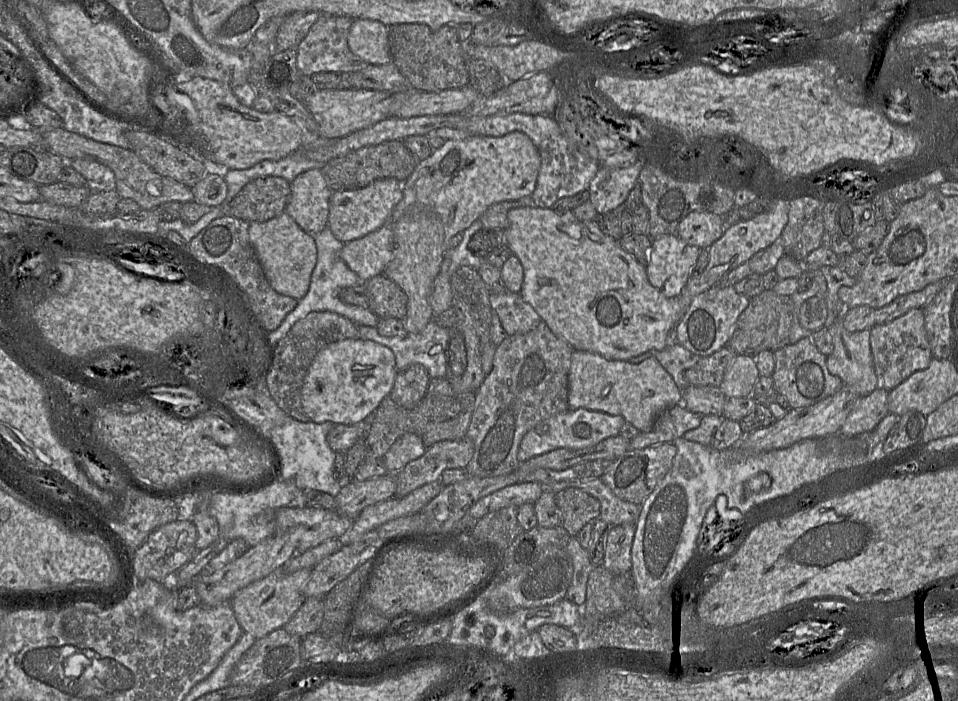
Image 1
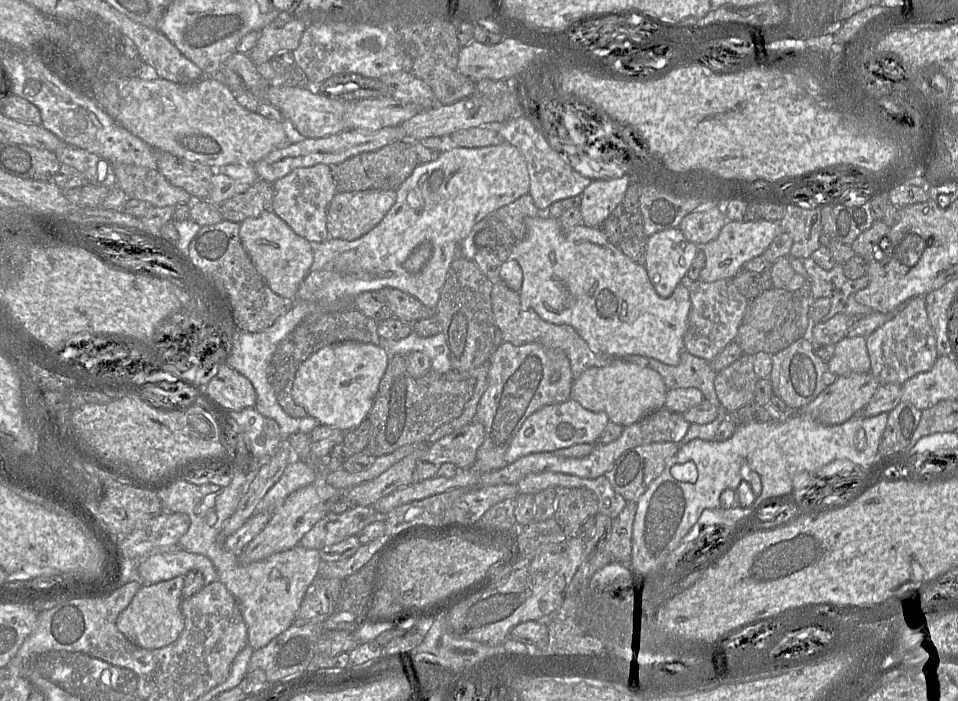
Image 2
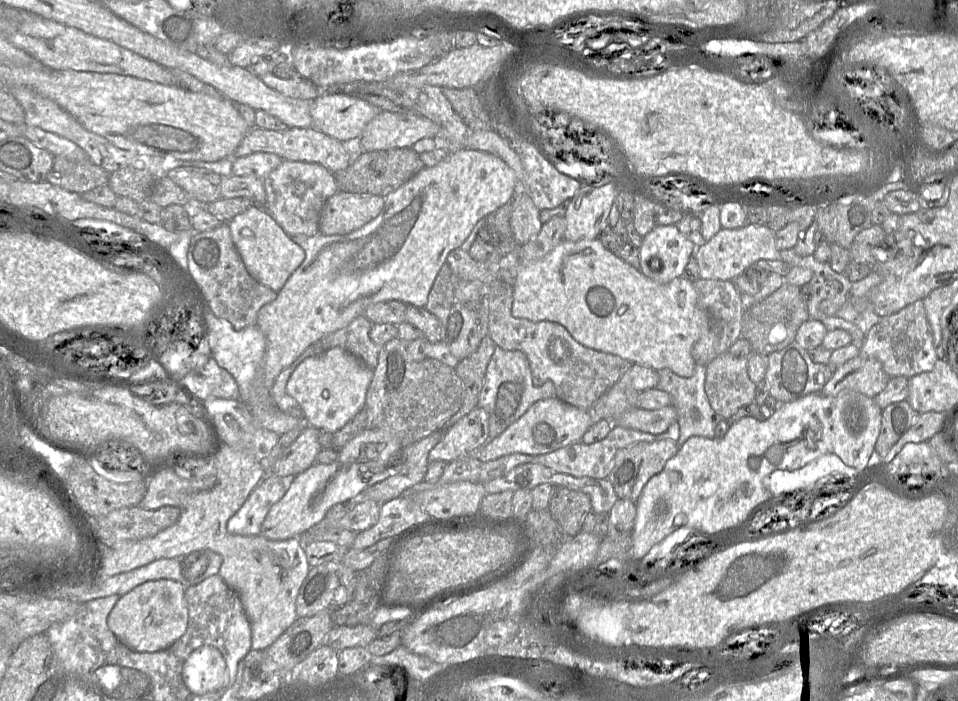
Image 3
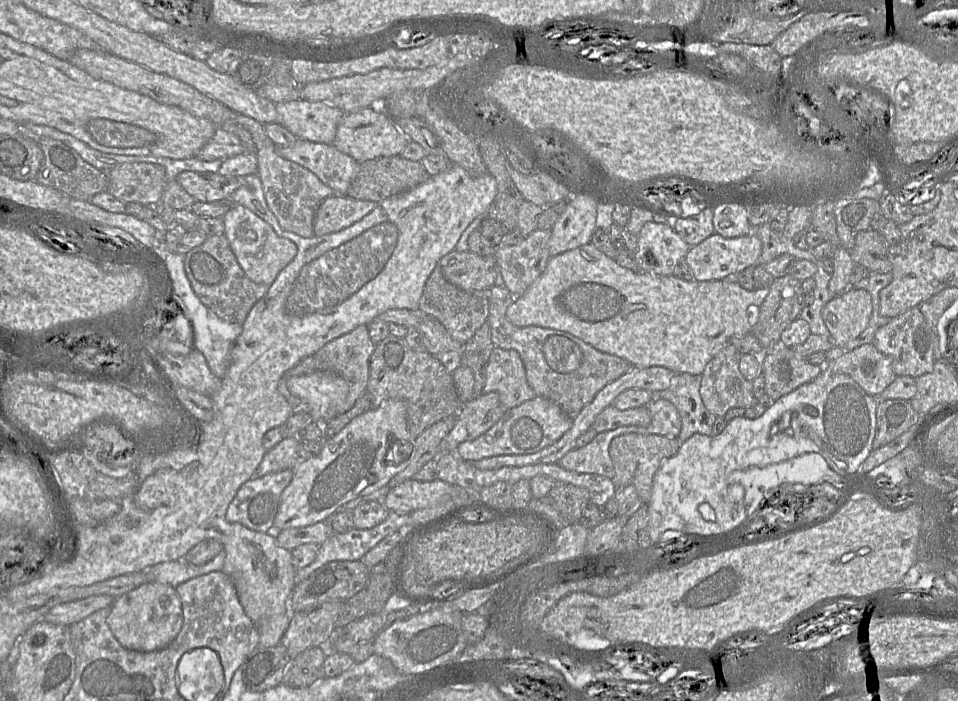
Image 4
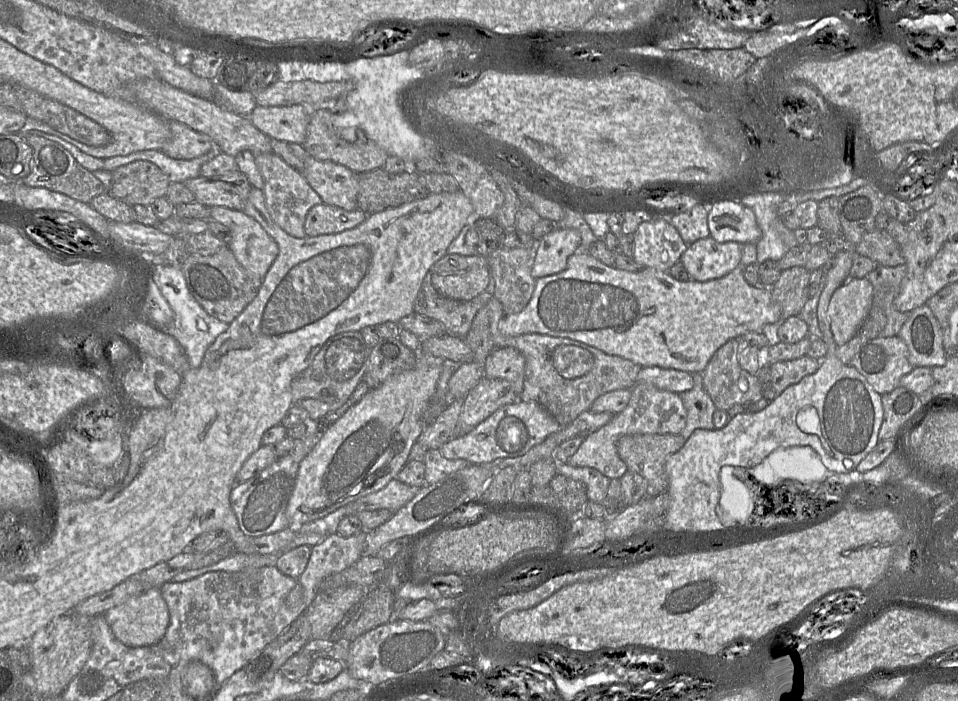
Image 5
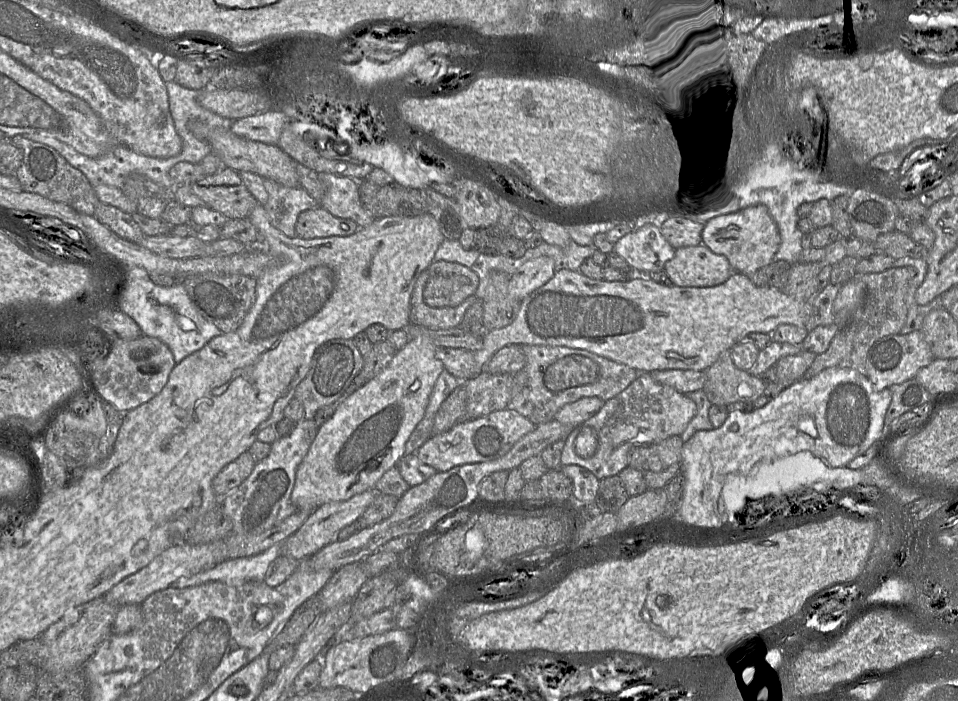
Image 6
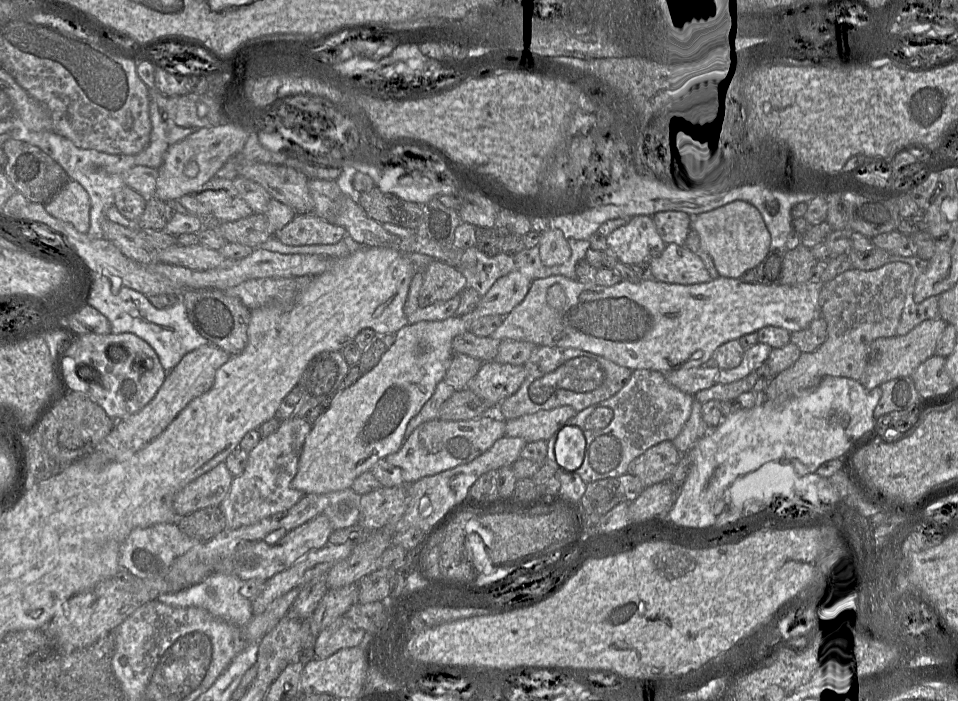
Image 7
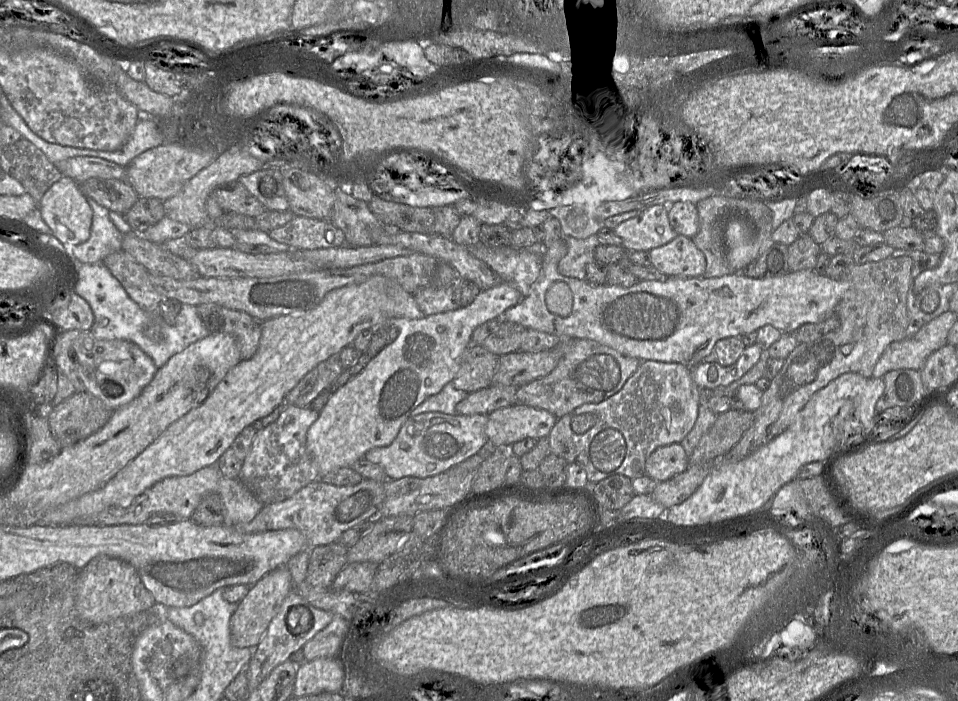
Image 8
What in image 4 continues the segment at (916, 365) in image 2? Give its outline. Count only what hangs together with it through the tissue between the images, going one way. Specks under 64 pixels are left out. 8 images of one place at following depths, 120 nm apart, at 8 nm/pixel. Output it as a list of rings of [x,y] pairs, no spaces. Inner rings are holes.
[[[919,307],[893,318],[890,323],[878,329],[873,344],[893,358],[893,371],[897,376],[918,378],[934,370],[935,331],[928,324]]]

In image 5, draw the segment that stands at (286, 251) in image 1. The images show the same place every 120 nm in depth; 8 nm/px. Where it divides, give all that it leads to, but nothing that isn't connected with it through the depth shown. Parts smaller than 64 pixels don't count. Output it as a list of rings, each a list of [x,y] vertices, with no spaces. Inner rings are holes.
[[[213,206],[210,219],[230,229],[228,247],[236,260],[245,270],[263,279],[278,256],[276,241],[243,210]]]

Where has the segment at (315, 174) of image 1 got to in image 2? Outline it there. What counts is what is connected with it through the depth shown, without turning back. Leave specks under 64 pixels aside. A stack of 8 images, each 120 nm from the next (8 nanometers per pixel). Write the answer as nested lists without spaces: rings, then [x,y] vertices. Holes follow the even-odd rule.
[[[317,164],[297,168],[274,182],[274,198],[271,210],[299,236],[309,242],[324,242],[330,239],[327,230],[327,210],[337,189],[331,166]]]

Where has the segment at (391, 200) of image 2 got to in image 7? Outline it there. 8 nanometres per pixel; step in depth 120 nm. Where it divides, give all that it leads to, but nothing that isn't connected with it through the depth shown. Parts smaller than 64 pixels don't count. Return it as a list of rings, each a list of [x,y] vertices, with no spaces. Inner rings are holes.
[[[307,213],[296,215],[274,237],[285,245],[304,246],[335,244],[346,235],[344,227],[332,224],[315,213]]]

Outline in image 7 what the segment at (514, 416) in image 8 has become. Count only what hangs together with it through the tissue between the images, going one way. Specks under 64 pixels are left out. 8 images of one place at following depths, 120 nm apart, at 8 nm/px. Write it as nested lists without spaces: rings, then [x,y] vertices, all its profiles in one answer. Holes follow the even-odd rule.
[[[561,406],[506,420],[505,436],[519,437],[528,443],[548,441],[577,411],[571,406]]]

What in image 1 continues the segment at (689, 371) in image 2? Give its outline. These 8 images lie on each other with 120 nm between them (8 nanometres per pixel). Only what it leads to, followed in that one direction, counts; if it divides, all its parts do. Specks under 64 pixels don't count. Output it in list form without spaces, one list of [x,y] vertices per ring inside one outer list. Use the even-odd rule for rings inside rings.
[[[671,341],[661,351],[647,351],[639,356],[628,359],[628,361],[637,364],[651,356],[654,356],[659,361],[663,368],[671,375],[678,388],[682,391],[689,386],[684,376],[685,371],[693,367],[701,358],[699,355],[692,353],[676,341]]]

